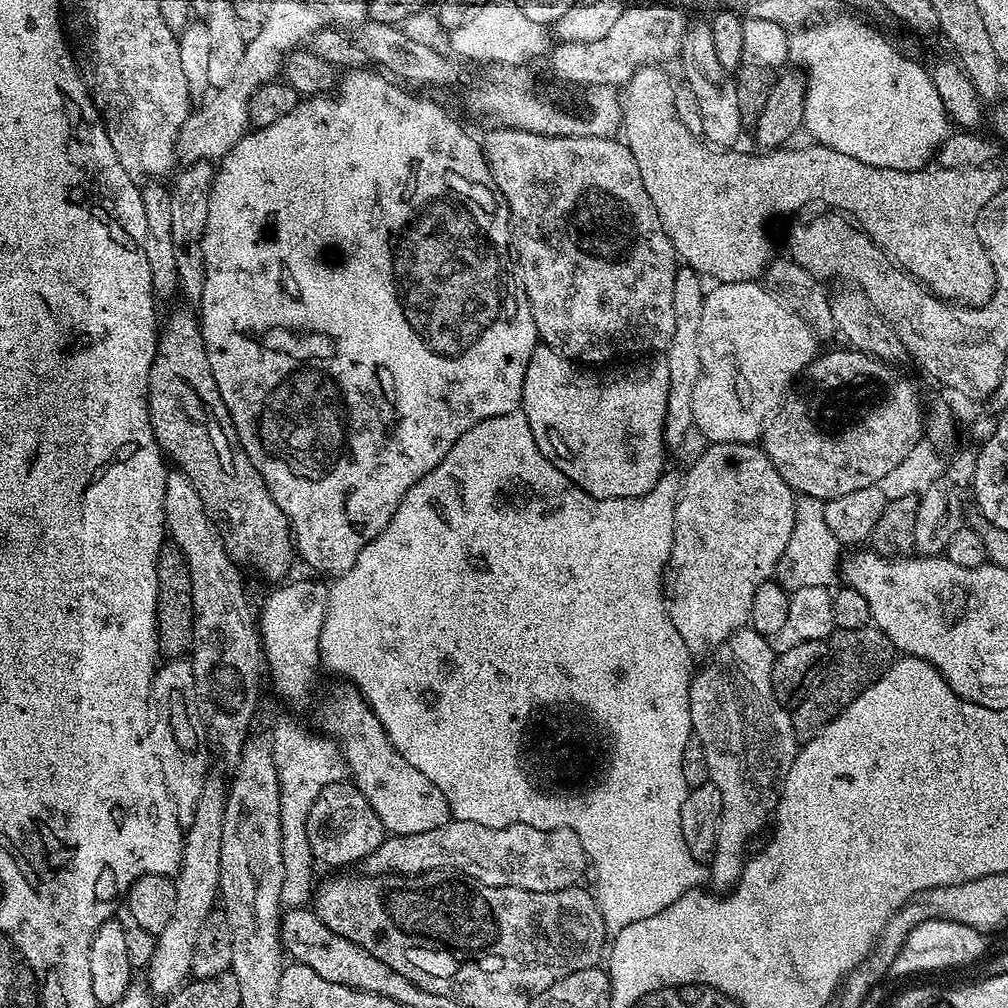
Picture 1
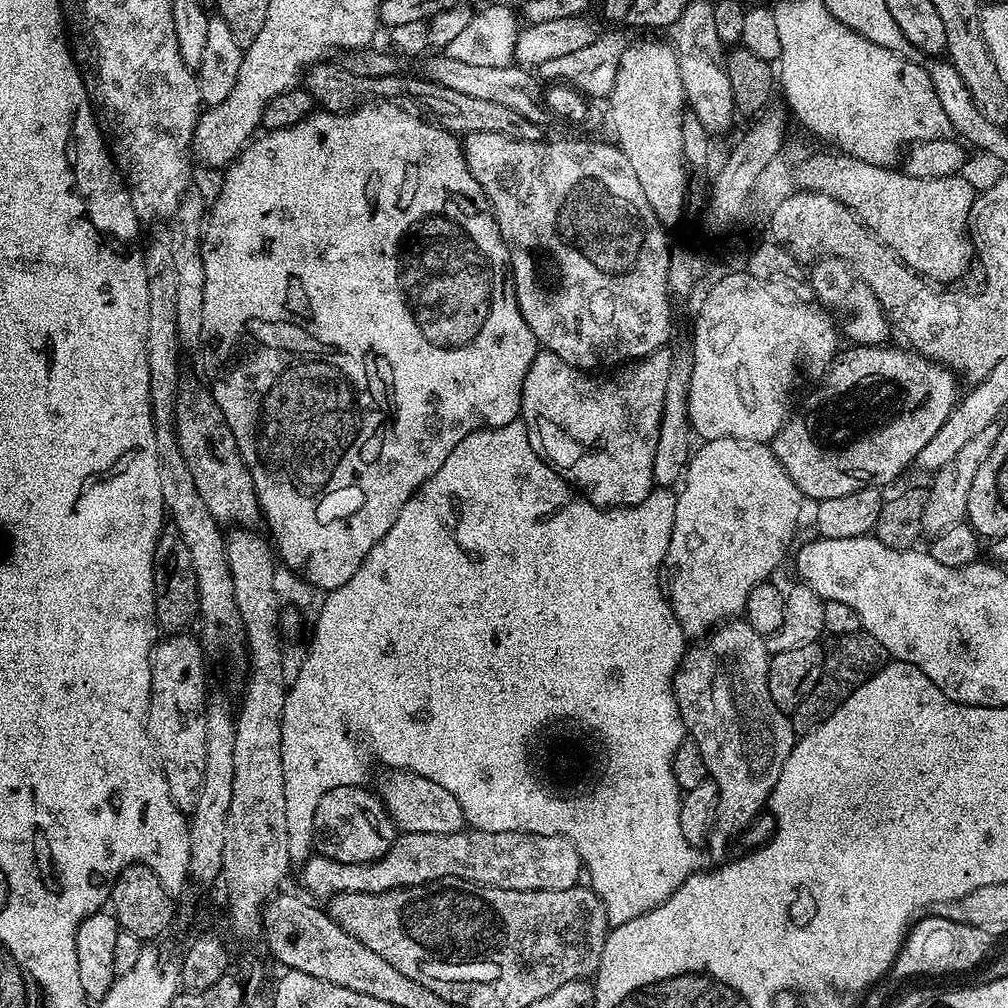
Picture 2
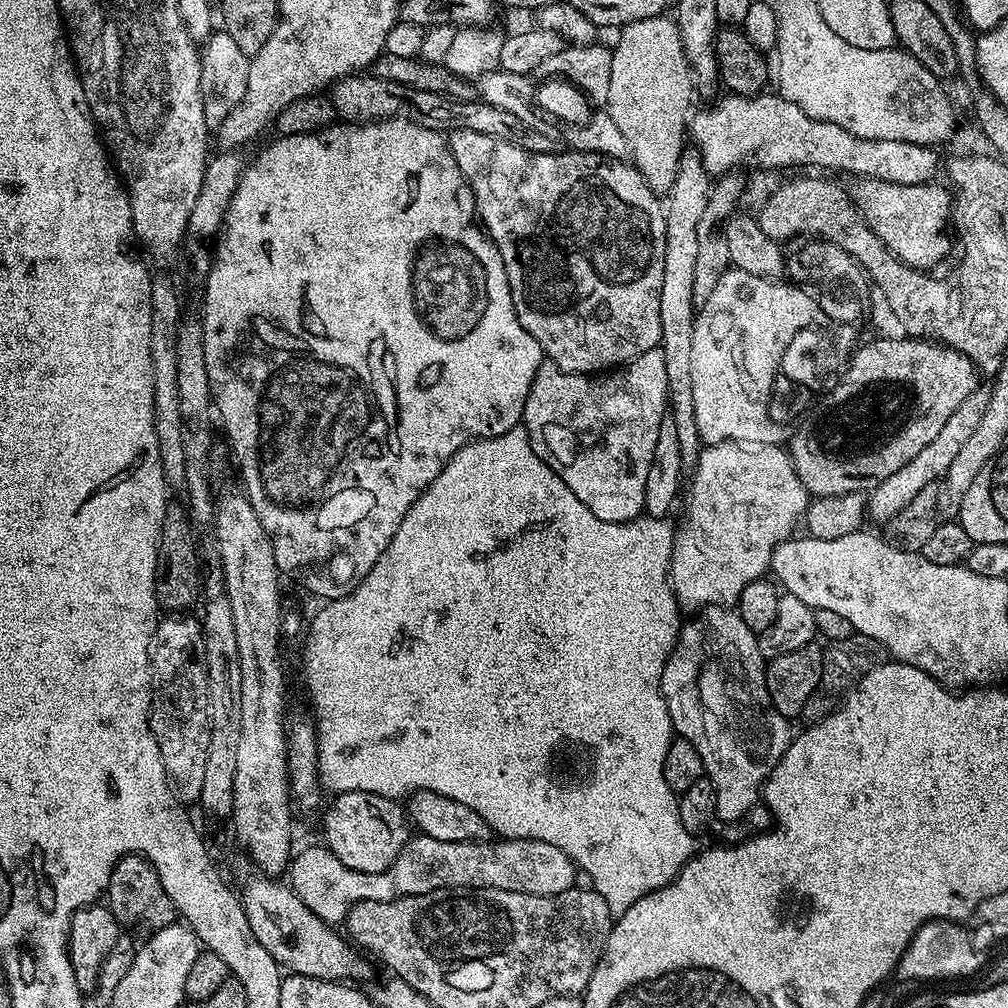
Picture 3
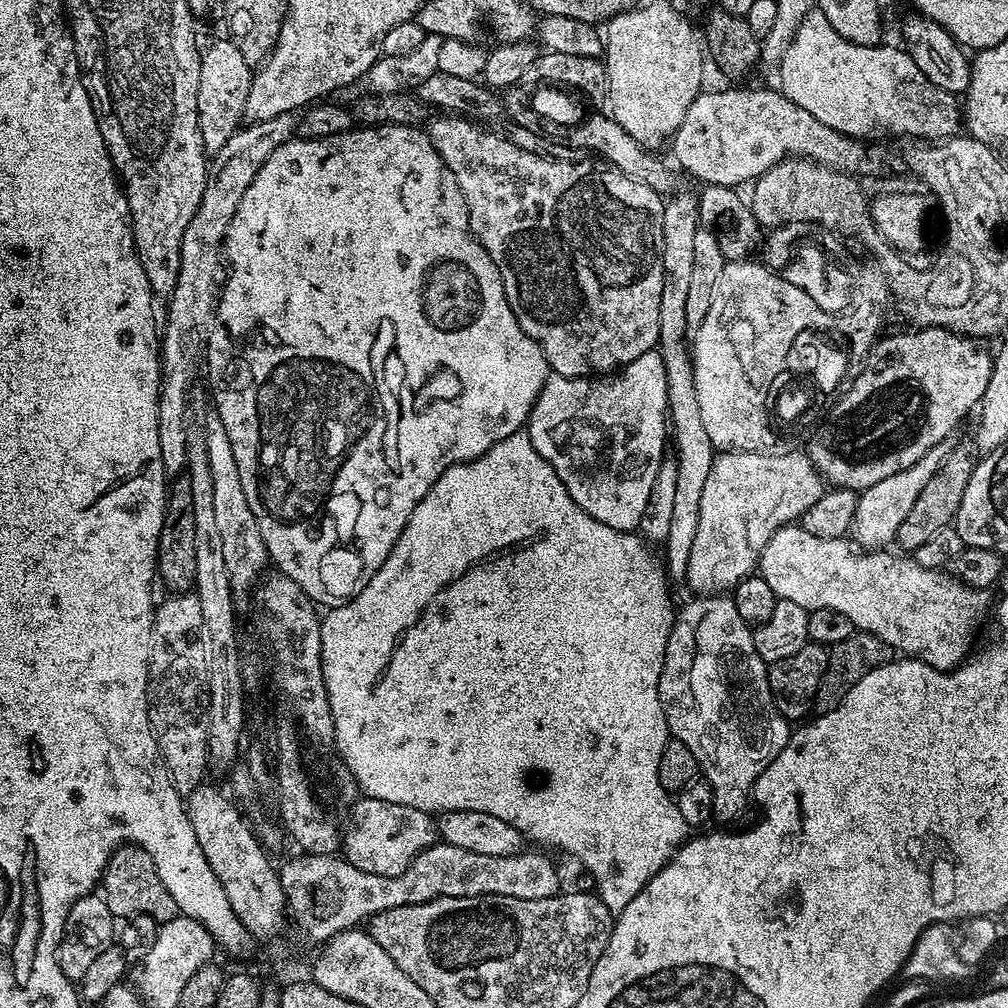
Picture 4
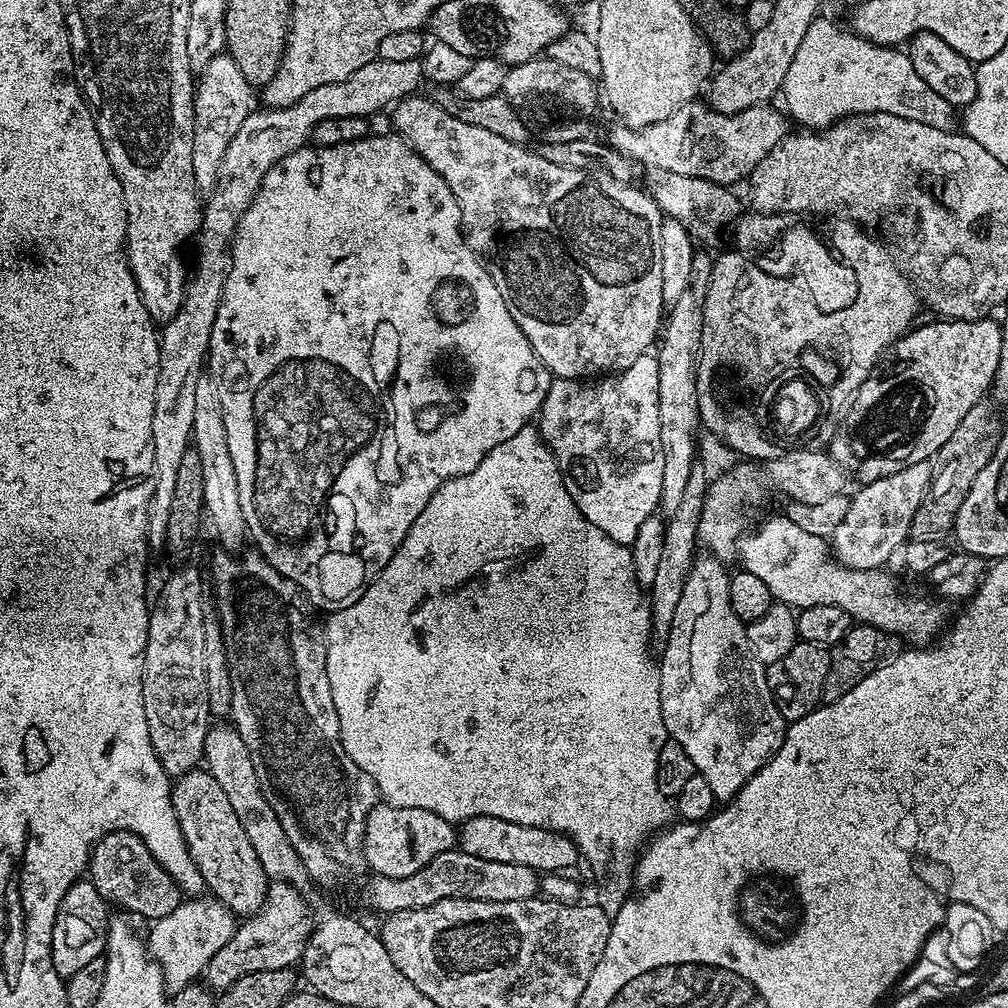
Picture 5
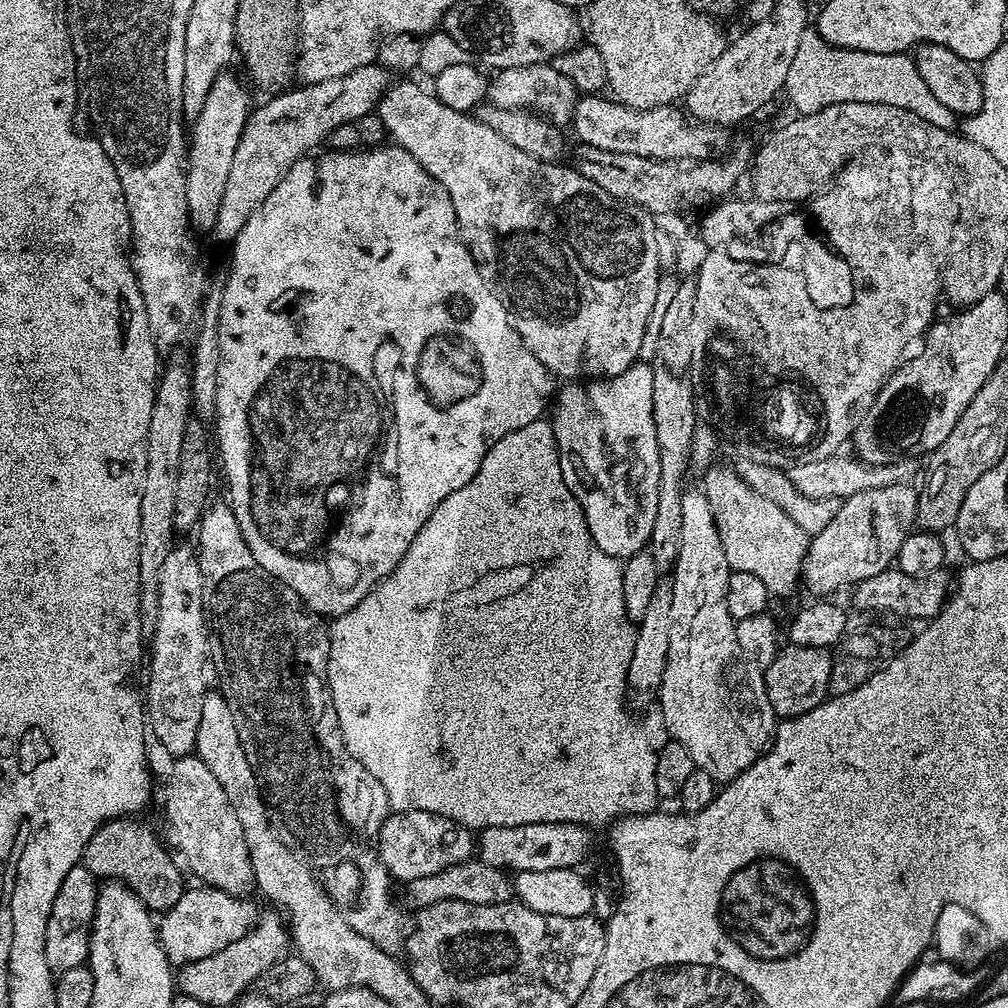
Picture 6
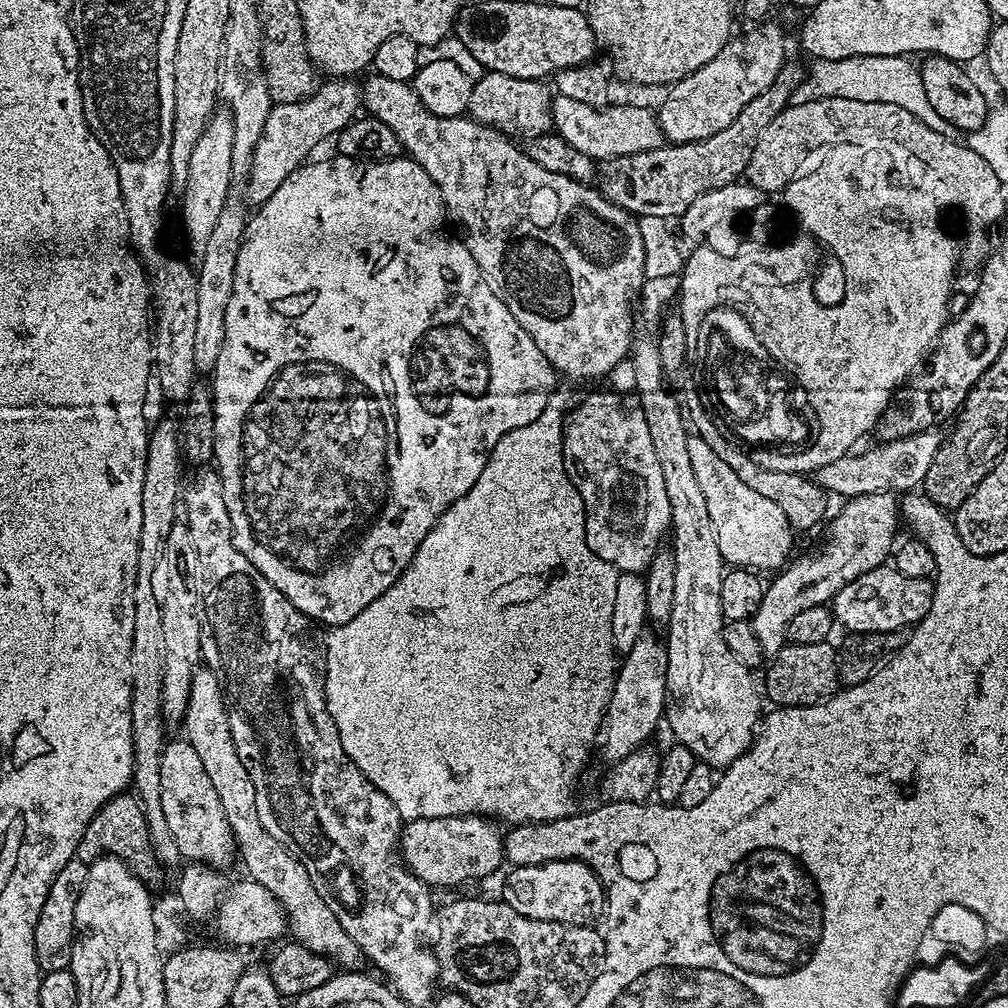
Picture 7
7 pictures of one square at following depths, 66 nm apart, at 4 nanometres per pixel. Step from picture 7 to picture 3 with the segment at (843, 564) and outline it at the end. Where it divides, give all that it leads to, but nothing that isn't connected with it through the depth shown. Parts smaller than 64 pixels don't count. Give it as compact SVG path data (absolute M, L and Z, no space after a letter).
M977 387L975 392L971 392L964 399L962 406L958 406L958 410L950 414L946 426L942 426L939 434L919 454L914 454L914 458L910 458L910 462L906 462L902 470L890 474L890 478L886 478L871 489L868 496L868 516L871 519L881 520L881 522L892 520L894 514L898 514L898 510L910 506L910 502L918 495L918 490L922 490L922 486L936 484L944 477L946 470L950 470L950 462L954 462L954 458L958 455L958 450L962 450L962 445L974 435L978 422L982 422L982 414L986 414L988 405L988 393L987 387Z

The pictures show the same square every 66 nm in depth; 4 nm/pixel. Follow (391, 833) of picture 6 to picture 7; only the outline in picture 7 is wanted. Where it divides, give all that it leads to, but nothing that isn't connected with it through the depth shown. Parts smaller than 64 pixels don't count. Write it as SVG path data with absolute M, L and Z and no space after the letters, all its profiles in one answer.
M419 816L417 820L407 821L403 825L404 833L402 828L398 836L402 863L412 875L428 886L454 879L463 868L468 876L488 876L502 864L502 832L492 824L495 823L491 819L482 816Z

